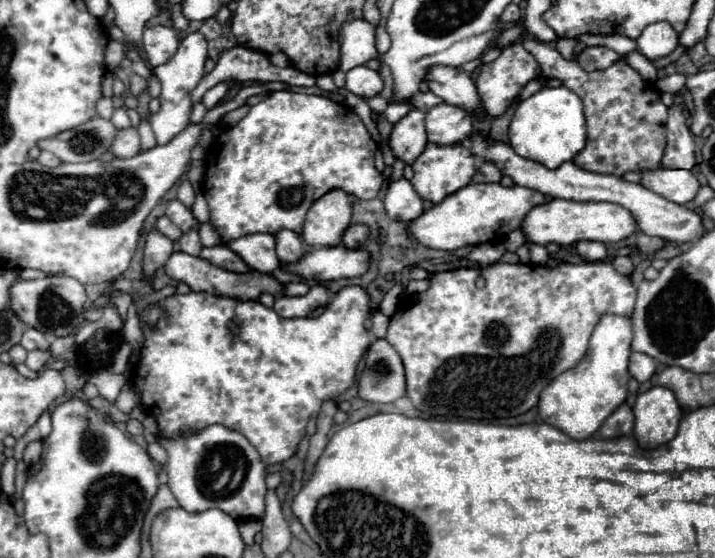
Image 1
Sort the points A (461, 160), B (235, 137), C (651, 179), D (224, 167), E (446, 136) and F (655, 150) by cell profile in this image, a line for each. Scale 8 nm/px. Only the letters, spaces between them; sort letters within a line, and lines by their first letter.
A
B D
C
E
F

